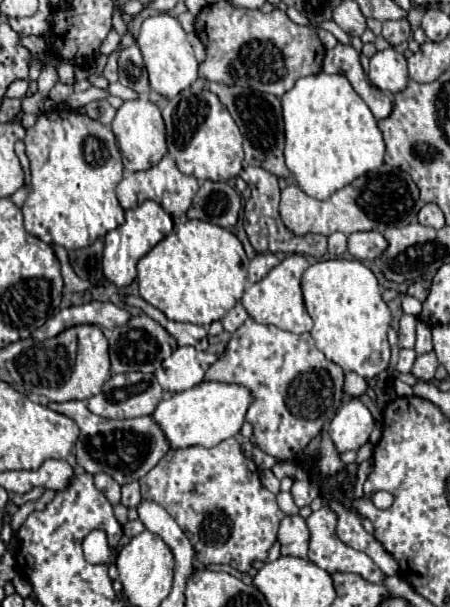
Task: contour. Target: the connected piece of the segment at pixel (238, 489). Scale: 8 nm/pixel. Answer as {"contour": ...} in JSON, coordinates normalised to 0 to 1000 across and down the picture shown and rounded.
{"contour":[[[522,720],[500,723],[496,730],[456,740],[456,736],[416,736],[376,743],[318,789],[309,789],[313,815],[327,825],[340,825],[371,839],[371,845],[393,858],[416,888],[424,891],[442,928],[469,931],[513,931],[531,941],[553,941],[567,924],[584,924],[593,908],[616,891],[616,871],[633,845],[616,835],[616,822],[602,809],[584,806],[576,779],[553,776],[536,733]]]}

